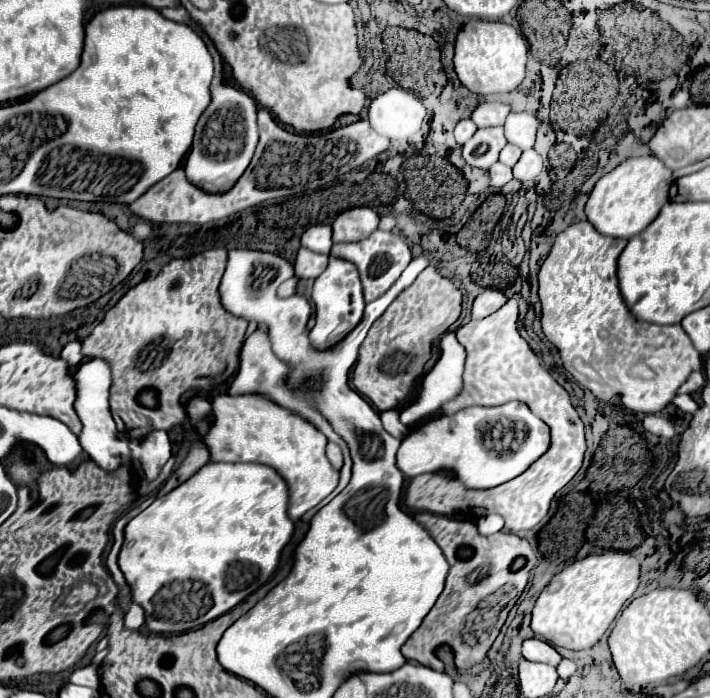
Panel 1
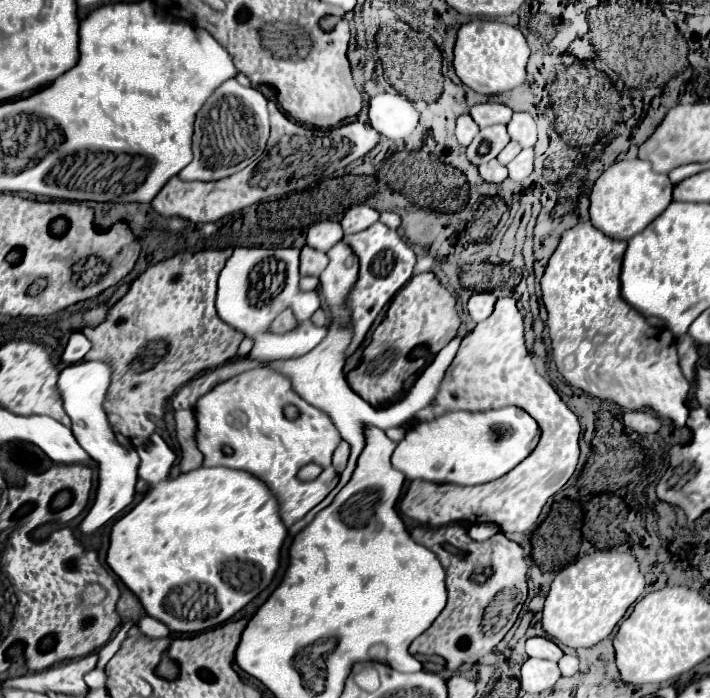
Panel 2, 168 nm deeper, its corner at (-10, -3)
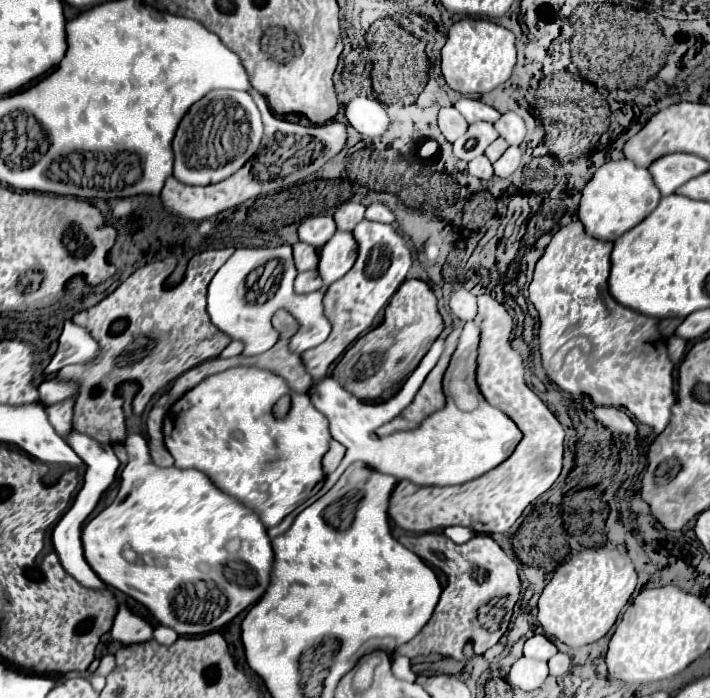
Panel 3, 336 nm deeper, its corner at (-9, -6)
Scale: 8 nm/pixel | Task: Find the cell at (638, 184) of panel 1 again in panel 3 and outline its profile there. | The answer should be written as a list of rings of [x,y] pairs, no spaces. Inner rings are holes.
[[[631,160],[605,162],[593,178],[585,184],[579,202],[579,220],[583,222],[589,236],[599,240],[617,240],[621,234],[645,220],[659,204],[659,190],[651,180],[647,168],[635,166]]]

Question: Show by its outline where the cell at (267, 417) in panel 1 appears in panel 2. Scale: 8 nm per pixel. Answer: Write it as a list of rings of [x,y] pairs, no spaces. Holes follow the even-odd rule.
[[[256,367],[216,385],[210,393],[200,397],[196,419],[196,437],[198,449],[204,453],[204,467],[242,469],[266,481],[280,499],[280,515],[286,527],[300,521],[338,485],[338,473],[332,469],[330,459],[342,437],[330,417],[300,399],[292,391],[290,381],[276,371]],[[286,405],[296,405],[300,415],[286,419]],[[224,445],[230,445],[234,455],[224,455]],[[308,463],[318,463],[324,471],[314,481],[300,481],[296,475]]]

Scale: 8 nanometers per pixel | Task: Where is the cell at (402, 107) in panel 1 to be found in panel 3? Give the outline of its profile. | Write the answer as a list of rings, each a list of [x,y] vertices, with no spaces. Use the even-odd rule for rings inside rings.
[[[357,96],[345,104],[345,118],[359,134],[381,136],[389,126],[389,116],[385,106],[373,98]]]

